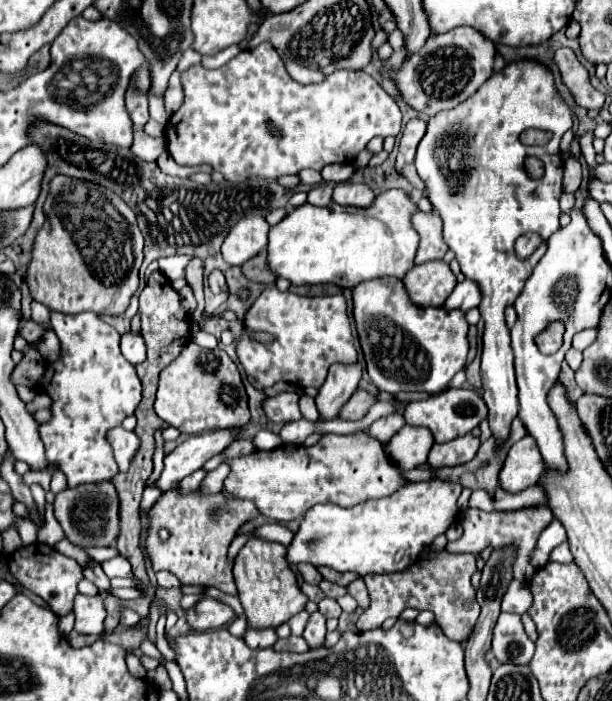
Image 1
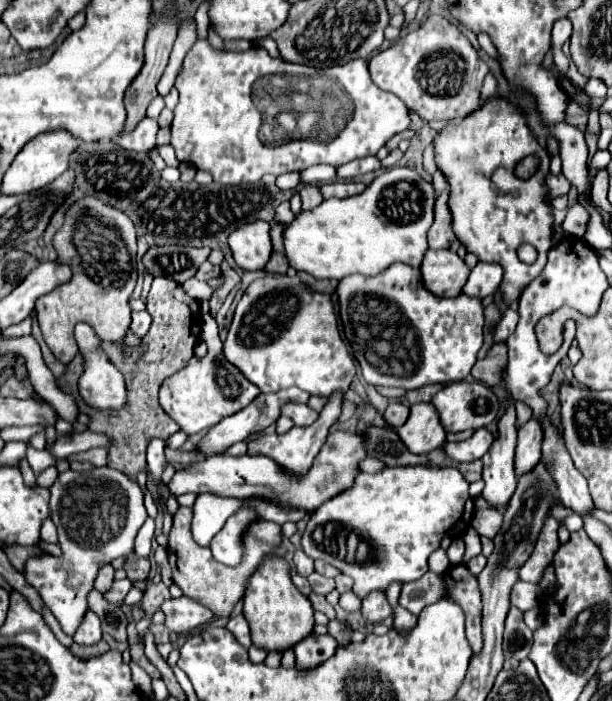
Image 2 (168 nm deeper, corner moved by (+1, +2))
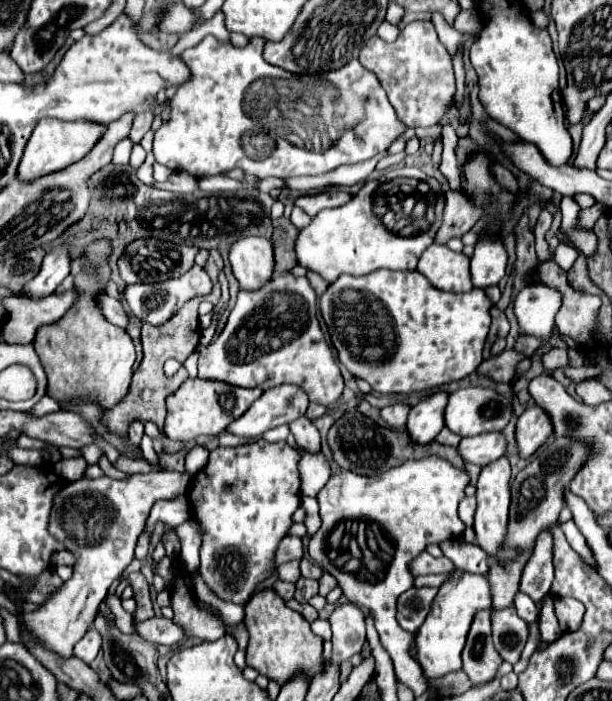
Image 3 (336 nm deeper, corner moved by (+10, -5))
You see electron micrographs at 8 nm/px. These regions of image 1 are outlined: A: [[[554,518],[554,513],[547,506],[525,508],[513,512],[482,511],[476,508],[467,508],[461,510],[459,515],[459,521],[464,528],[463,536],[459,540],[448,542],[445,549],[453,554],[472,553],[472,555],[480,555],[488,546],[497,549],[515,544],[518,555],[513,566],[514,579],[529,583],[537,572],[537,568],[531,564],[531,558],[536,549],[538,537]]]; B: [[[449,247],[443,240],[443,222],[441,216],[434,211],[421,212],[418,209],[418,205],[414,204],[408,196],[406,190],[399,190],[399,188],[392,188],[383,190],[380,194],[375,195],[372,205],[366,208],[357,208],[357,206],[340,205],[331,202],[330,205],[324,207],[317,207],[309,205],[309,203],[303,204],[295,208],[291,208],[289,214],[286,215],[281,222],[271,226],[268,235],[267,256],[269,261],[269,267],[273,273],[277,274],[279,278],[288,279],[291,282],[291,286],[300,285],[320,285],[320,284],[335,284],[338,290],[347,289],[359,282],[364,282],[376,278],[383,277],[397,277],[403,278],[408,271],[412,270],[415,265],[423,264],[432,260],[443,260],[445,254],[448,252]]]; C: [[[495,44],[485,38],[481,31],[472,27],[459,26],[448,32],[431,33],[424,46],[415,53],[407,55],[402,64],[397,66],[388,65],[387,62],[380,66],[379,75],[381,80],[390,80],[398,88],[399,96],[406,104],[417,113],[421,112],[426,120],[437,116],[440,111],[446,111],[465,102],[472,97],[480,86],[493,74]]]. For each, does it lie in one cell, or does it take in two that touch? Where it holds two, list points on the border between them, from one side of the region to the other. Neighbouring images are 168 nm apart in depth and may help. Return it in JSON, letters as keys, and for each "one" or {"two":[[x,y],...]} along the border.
{"A":"one","B":{"two":[[418,211],[411,218],[411,224],[419,235],[418,247],[414,256],[415,264]]},"C":"one"}

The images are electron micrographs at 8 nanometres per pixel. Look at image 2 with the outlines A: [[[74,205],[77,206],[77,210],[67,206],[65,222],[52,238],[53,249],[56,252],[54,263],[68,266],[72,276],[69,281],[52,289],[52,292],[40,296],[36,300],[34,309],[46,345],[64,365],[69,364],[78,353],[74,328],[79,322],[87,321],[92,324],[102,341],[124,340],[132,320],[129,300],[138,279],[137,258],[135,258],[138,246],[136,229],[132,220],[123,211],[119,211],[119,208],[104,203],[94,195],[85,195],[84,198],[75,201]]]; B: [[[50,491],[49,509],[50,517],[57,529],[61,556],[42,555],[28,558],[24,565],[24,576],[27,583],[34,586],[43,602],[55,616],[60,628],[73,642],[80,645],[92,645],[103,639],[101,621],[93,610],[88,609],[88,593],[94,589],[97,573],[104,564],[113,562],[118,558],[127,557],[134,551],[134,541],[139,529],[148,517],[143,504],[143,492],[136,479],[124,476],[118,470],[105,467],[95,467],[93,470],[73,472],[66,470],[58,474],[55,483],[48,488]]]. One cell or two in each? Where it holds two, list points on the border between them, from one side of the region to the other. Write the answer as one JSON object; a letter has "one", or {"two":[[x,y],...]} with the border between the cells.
{"A":"one","B":{"two":[[88,609],[83,614],[79,625],[72,635]]}}

